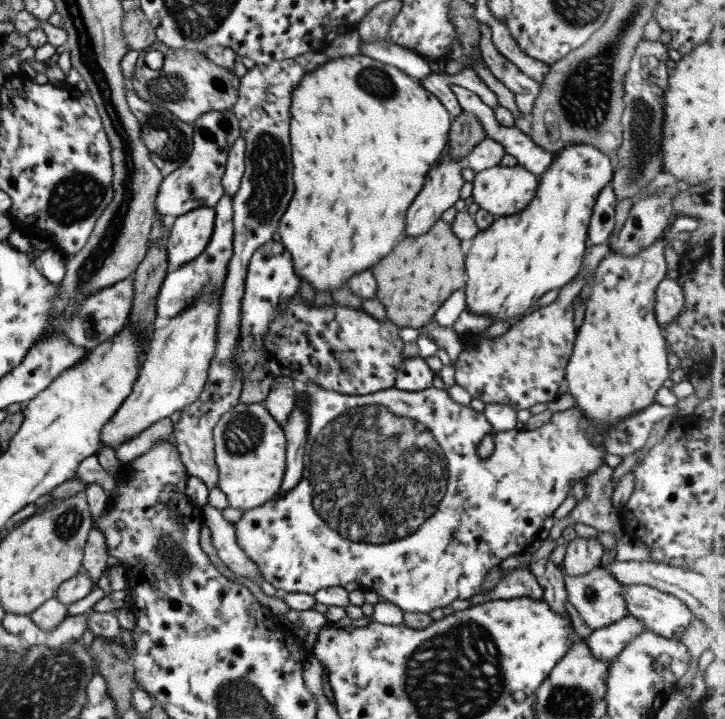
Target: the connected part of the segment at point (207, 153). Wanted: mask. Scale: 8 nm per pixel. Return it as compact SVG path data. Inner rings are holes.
M231 110L211 111L192 122L191 152L184 163L163 177L155 197L155 210L163 218L174 218L190 210L214 207L224 192L221 175L232 142L240 135L239 123Z

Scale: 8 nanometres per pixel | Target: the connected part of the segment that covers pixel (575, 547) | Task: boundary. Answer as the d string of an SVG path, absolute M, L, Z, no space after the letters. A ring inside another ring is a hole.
M575 536L568 541L563 553L562 566L568 576L585 576L592 568L597 568L601 560L603 546L598 540Z

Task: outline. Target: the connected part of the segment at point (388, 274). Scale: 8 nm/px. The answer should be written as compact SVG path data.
M440 219L433 223L425 234L417 238L405 238L401 240L393 252L389 252L383 260L377 262L377 266L371 268L375 282L377 282L377 298L385 310L385 316L398 327L409 326L409 328L419 328L432 320L433 313L441 306L441 302L457 288L463 288L465 282L464 257L461 253L460 241L452 233L450 224Z

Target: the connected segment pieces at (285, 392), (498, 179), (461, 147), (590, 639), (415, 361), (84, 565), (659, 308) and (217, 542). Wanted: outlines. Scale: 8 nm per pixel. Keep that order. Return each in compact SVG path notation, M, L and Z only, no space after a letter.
M287 376L274 377L274 380L273 387L263 401L267 412L281 427L294 409L295 382Z
M517 164L512 167L495 165L476 172L474 176L468 176L468 179L472 202L475 202L479 209L486 210L495 217L507 216L523 210L532 199L538 181L537 175Z
M461 112L451 122L448 130L447 157L465 159L468 152L483 137L483 127L475 115Z
M629 614L613 624L596 628L585 638L590 653L596 659L612 660L627 643L646 630L644 622Z
M421 357L404 358L395 370L393 387L407 392L417 392L431 387L433 377L432 370Z
M92 527L84 544L80 571L89 574L89 579L93 581L93 585L97 583L101 574L106 570L105 560L107 560L107 556L103 534Z
M667 277L656 286L654 317L659 326L671 322L682 309L684 303L682 281L682 278L677 280Z
M208 505L203 506L202 523L211 532L211 542L217 558L227 567L227 570L237 576L245 577L255 585L261 580L261 573L256 564L244 555L237 546L235 529L226 522L221 511Z

